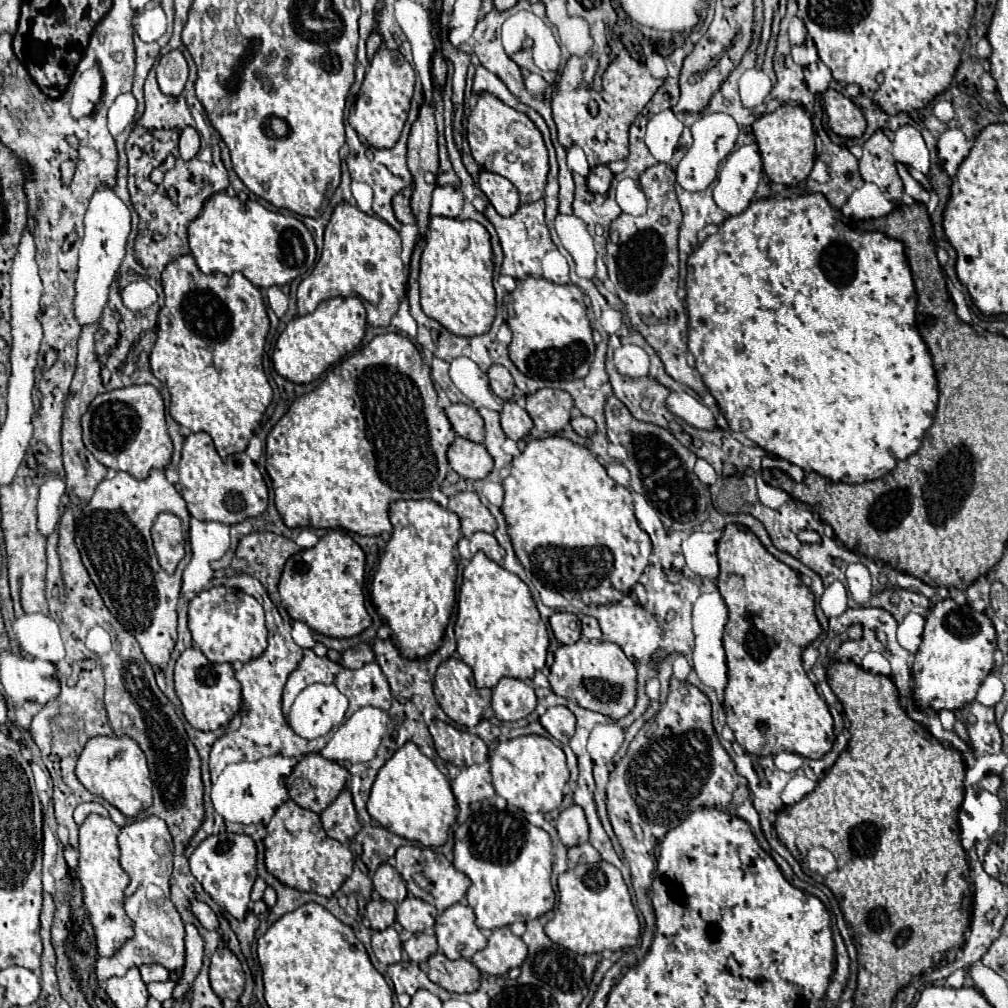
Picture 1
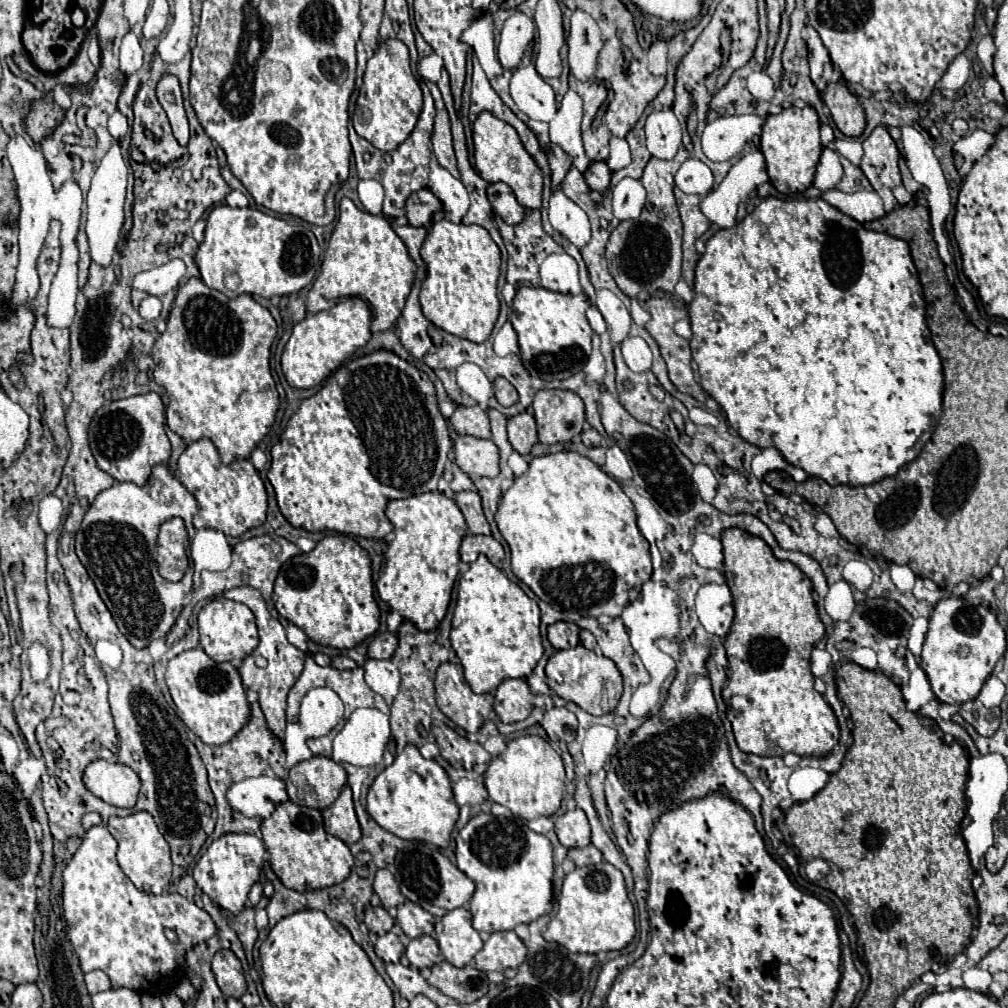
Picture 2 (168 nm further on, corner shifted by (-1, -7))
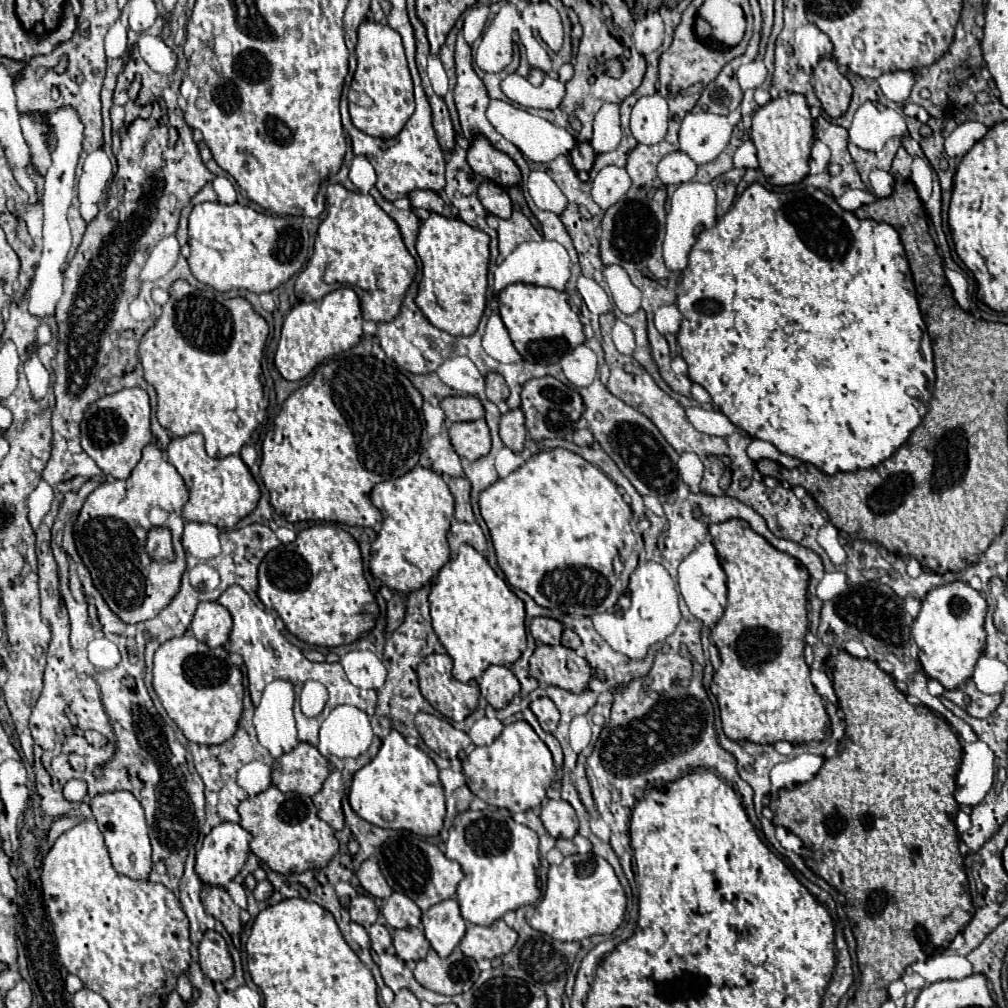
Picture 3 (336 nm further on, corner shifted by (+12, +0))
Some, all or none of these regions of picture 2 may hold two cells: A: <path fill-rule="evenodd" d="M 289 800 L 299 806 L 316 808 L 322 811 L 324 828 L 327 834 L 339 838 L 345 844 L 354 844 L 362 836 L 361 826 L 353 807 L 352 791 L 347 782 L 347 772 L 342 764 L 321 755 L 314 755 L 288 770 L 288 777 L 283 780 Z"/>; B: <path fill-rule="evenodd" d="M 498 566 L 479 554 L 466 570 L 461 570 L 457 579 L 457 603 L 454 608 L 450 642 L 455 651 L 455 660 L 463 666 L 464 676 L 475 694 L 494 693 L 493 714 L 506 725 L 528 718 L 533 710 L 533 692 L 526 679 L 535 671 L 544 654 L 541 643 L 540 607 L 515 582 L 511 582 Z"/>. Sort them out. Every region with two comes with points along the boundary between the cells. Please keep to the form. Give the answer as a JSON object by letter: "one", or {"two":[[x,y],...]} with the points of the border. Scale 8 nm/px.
{"A":{"two":[[345,784],[336,798],[322,811]]},"B":{"two":[[525,680],[509,677],[496,688],[494,693]]}}

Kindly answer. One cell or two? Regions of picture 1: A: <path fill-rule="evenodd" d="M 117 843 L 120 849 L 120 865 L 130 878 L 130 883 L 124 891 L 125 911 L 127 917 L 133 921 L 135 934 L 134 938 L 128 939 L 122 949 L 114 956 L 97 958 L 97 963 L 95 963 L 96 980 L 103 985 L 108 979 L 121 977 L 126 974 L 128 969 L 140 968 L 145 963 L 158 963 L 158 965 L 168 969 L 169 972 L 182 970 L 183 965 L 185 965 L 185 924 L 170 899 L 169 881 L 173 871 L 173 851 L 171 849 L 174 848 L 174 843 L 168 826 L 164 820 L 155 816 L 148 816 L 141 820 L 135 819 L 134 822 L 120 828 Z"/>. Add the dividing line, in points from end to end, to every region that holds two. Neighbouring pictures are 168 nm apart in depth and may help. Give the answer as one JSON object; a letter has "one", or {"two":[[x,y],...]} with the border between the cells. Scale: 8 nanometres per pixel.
{"A":"one"}

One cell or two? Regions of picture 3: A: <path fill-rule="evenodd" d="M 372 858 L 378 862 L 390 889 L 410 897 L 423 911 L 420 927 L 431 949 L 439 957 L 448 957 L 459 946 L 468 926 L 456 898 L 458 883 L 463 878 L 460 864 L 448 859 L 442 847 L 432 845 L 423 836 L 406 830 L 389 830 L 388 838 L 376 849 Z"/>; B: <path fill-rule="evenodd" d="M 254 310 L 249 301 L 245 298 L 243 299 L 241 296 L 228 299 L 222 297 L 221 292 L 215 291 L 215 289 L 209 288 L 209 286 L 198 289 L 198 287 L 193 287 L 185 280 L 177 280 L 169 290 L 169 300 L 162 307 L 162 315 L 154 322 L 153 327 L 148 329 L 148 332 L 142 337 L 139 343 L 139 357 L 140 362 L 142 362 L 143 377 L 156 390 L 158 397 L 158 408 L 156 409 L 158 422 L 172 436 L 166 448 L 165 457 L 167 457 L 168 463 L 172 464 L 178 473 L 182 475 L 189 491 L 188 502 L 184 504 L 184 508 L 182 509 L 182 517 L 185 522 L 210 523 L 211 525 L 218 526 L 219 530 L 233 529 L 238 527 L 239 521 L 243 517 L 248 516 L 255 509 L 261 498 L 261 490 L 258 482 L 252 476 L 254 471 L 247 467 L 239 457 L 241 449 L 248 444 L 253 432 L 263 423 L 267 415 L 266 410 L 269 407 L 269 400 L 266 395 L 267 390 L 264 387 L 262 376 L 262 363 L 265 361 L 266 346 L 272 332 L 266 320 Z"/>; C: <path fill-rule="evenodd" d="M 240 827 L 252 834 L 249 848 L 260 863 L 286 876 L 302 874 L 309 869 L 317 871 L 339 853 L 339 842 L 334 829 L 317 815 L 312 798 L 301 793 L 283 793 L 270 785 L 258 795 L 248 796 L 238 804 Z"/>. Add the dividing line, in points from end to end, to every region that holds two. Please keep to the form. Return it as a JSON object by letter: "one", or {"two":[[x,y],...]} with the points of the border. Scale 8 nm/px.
{"A":{"two":[[455,897],[445,898],[423,912]]},"B":{"two":[[172,437],[199,432],[210,456],[238,455]]},"C":"one"}

